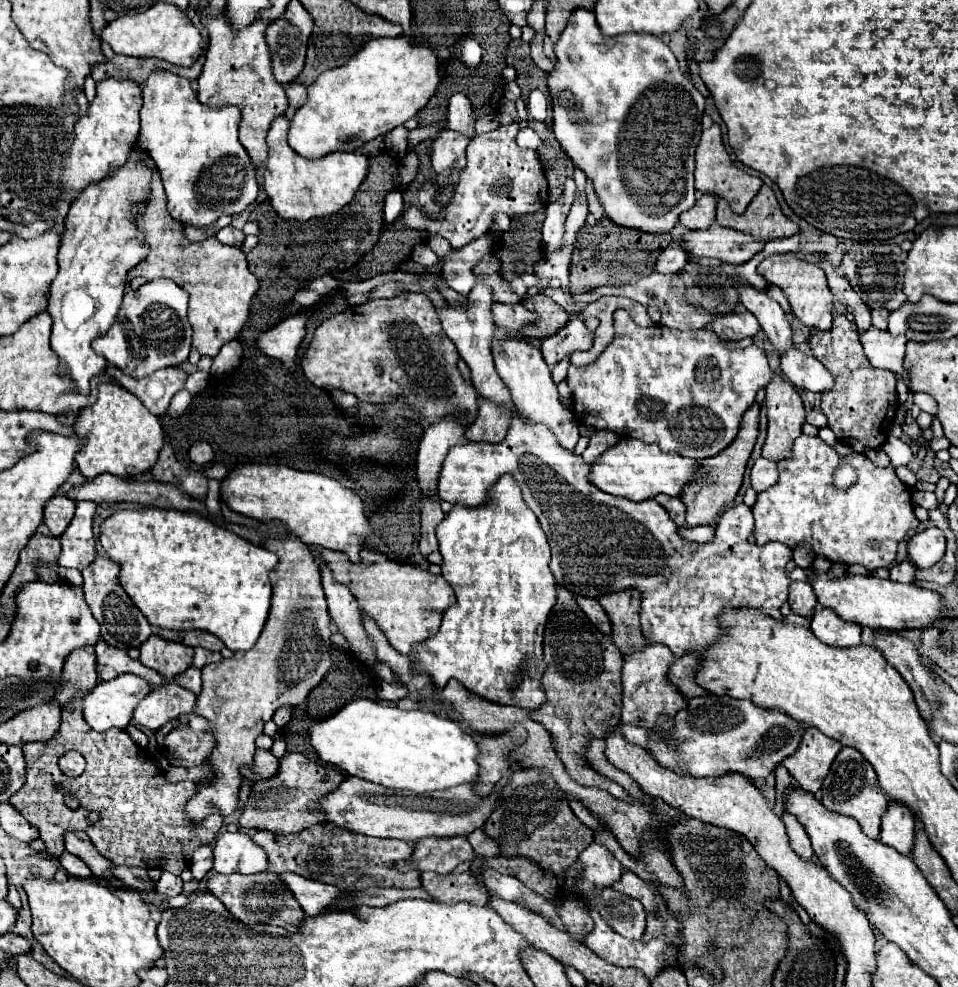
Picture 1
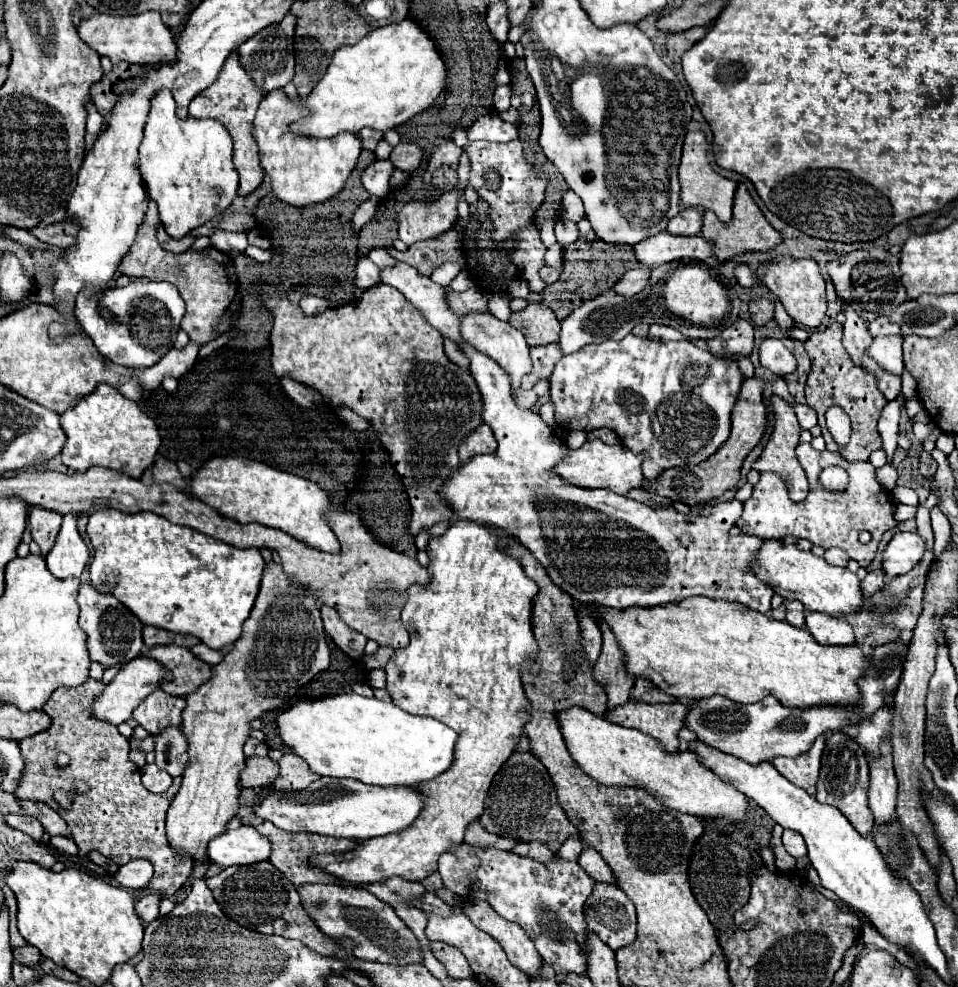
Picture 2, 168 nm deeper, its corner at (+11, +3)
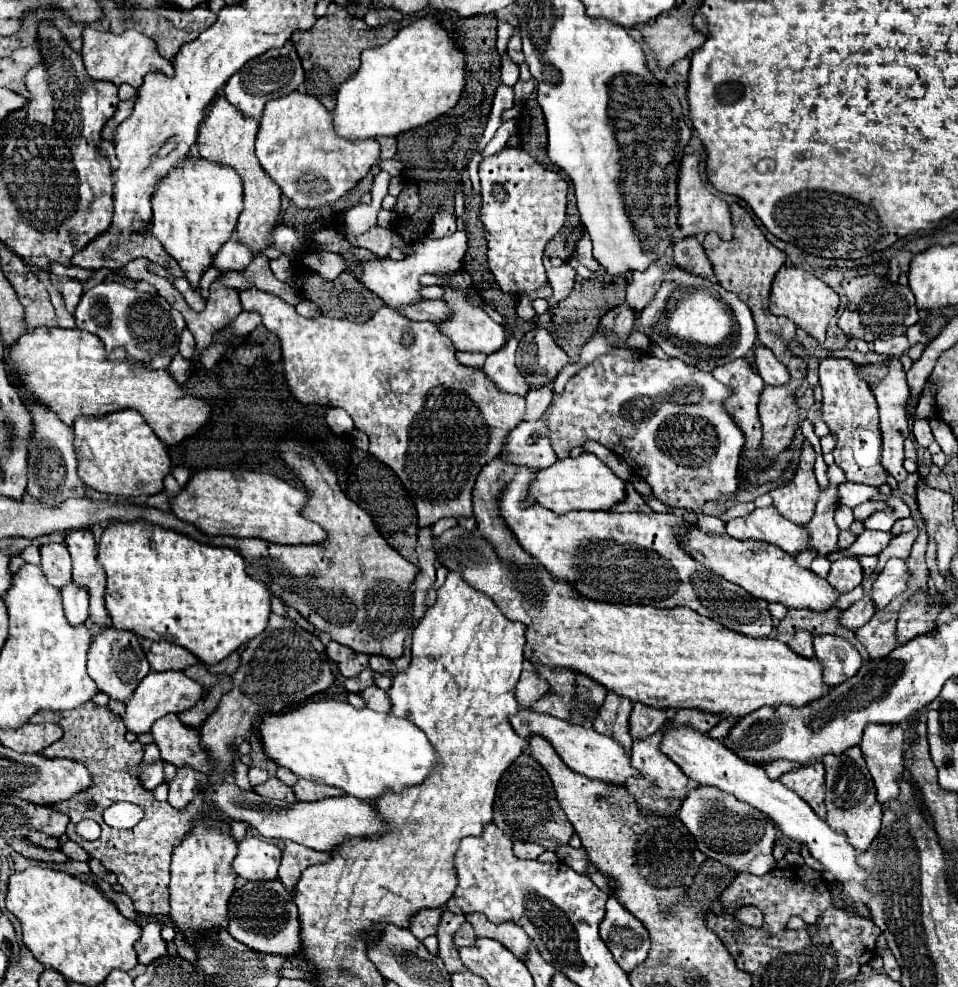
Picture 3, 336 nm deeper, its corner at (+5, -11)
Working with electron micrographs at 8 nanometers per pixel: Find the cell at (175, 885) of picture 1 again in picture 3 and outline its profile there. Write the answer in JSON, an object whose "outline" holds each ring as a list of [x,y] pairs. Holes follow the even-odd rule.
{"outline":[[[149,921],[143,925],[141,939],[135,943],[135,951],[139,957],[139,963],[147,965],[151,959],[163,957],[167,953],[167,943],[161,939],[161,923],[159,921]]]}

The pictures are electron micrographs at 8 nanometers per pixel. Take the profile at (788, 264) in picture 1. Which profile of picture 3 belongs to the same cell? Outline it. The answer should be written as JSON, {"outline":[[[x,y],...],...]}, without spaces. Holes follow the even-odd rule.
{"outline":[[[783,267],[773,279],[771,303],[769,303],[771,313],[791,319],[797,327],[805,329],[819,343],[825,341],[827,325],[833,319],[833,315],[837,313],[837,307],[839,307],[839,295],[827,283],[823,283],[821,279],[817,279],[813,273],[809,273],[805,269]]]}

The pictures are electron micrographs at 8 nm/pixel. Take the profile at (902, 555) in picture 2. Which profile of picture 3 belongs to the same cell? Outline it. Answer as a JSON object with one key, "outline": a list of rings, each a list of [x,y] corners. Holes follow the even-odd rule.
{"outline":[[[889,559],[885,569],[879,573],[877,581],[873,583],[873,601],[877,609],[883,609],[887,603],[891,603],[895,597],[899,597],[911,579],[911,571],[907,567],[905,559]]]}

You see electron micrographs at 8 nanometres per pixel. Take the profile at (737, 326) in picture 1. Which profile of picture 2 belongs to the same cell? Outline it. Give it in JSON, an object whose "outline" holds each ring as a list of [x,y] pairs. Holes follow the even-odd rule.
{"outline":[[[745,319],[735,321],[731,327],[723,329],[719,337],[707,341],[709,353],[719,357],[737,359],[739,355],[749,357],[753,349],[753,325]]]}

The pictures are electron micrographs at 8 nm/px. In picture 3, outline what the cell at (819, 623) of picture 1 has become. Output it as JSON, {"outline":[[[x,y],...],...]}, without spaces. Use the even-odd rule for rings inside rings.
{"outline":[[[815,635],[815,657],[823,663],[823,681],[841,685],[861,667],[859,651],[845,639],[837,635]]]}

